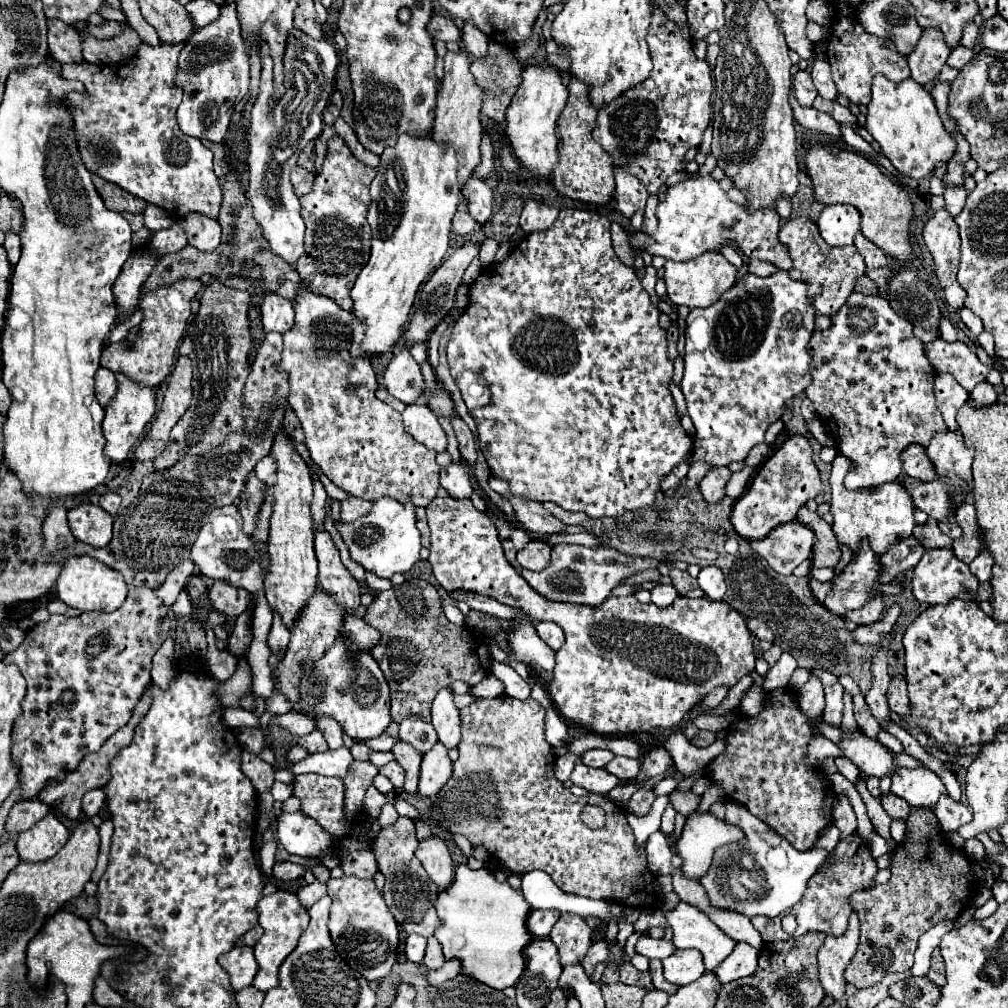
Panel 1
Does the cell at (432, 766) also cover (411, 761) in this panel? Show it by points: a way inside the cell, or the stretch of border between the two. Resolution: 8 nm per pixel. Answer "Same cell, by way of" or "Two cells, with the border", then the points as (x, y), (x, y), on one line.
Two cells, with the border (418, 792), (420, 768), (421, 763), (423, 762), (423, 754)

